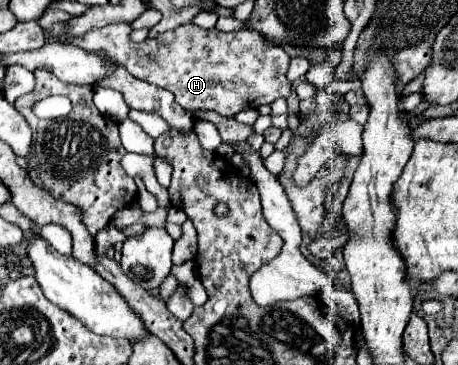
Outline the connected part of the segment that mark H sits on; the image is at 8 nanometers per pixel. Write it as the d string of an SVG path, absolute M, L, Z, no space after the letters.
M109 24L71 40L71 44L87 52L103 50L135 78L173 92L177 104L193 116L201 110L235 116L241 110L271 104L291 94L291 82L287 80L289 54L283 48L265 44L261 34L253 30L219 32L217 28L203 30L195 24L185 24L139 44L129 34L131 24Z

